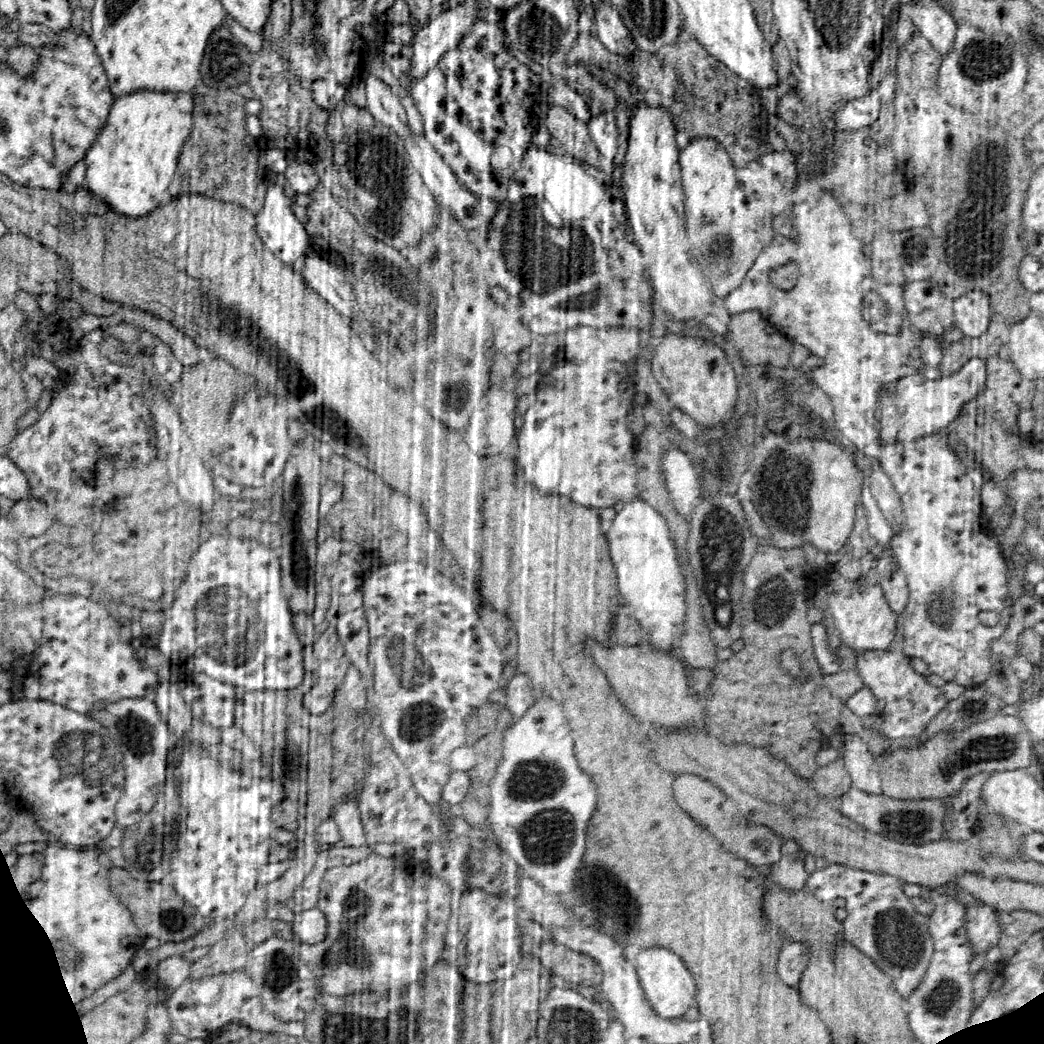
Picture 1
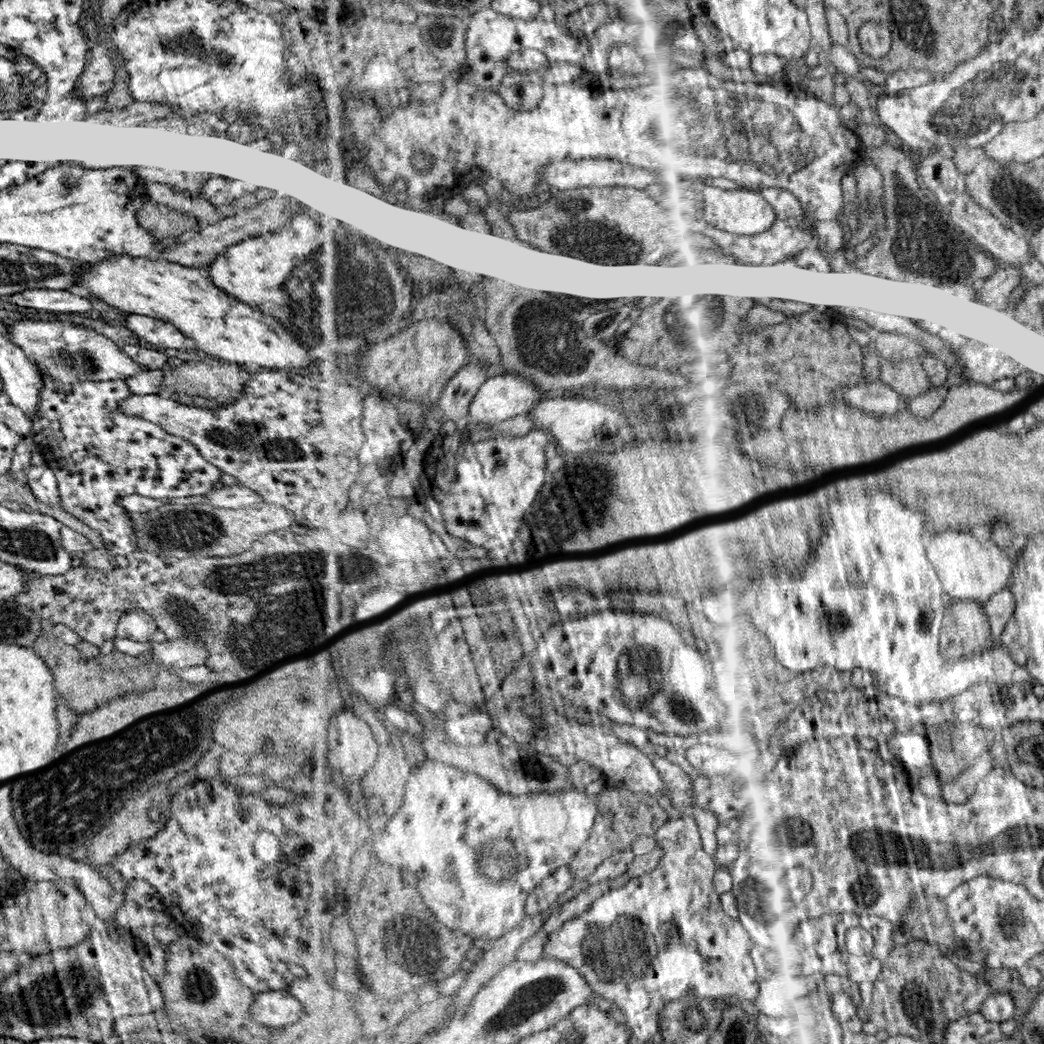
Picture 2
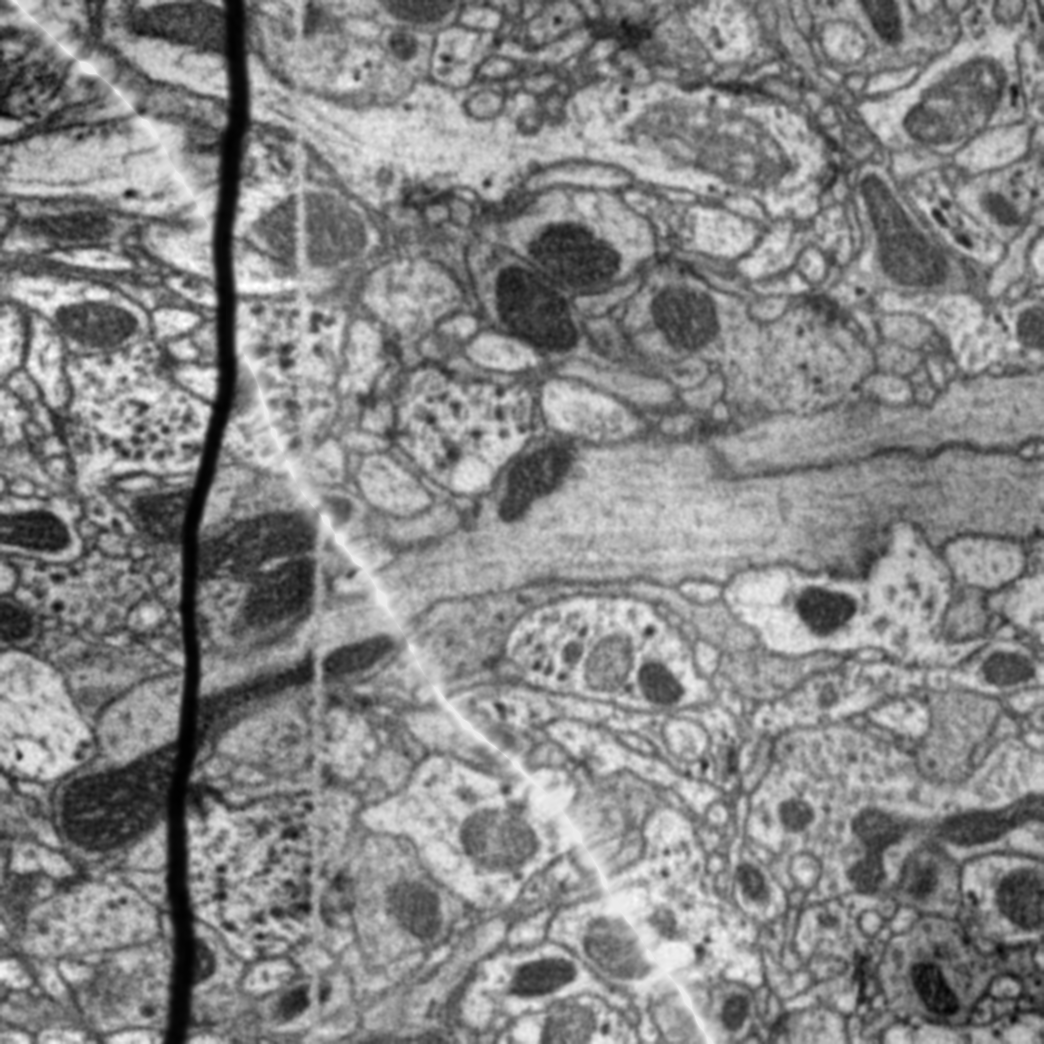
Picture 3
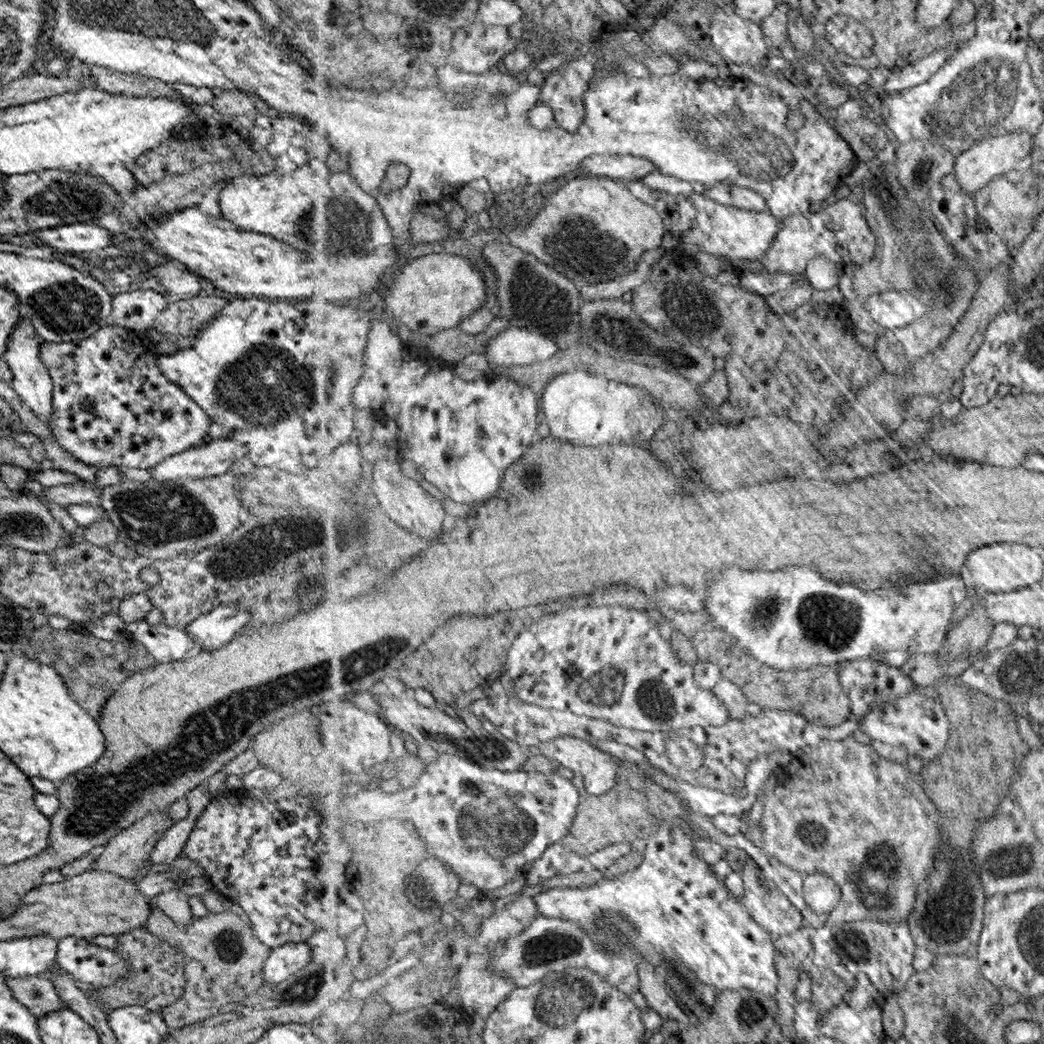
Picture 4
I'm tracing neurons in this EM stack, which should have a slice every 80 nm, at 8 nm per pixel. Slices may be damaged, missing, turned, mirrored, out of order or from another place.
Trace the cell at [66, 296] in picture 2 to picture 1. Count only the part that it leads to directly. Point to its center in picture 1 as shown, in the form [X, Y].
[611, 32]

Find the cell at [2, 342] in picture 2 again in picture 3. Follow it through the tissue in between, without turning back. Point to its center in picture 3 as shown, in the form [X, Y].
[45, 351]

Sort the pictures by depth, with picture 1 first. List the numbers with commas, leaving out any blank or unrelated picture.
1, 4, 3, 2

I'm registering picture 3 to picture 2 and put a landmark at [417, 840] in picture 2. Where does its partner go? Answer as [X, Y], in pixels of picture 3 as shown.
[415, 814]

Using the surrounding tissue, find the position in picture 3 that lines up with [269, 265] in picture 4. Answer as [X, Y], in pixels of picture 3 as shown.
[248, 266]

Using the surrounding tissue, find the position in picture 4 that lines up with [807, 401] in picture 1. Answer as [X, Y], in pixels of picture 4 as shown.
[516, 197]

